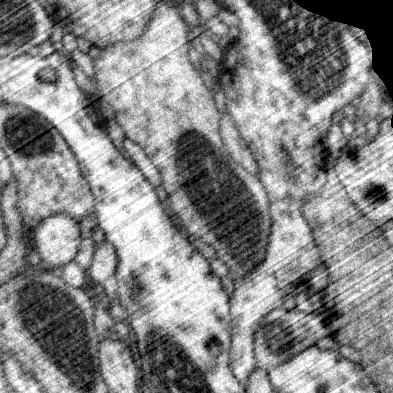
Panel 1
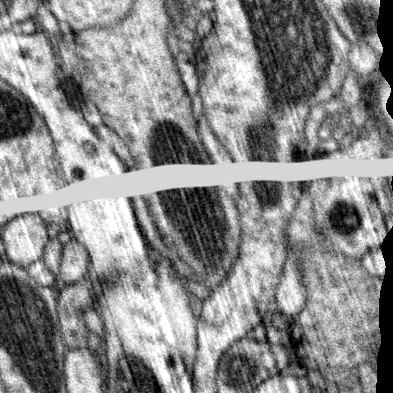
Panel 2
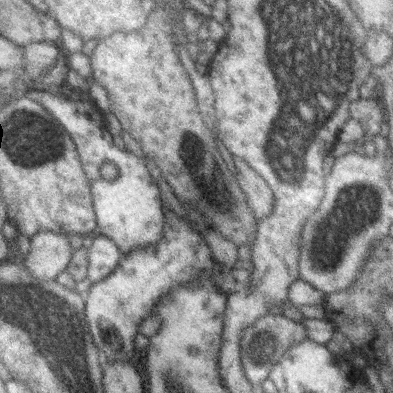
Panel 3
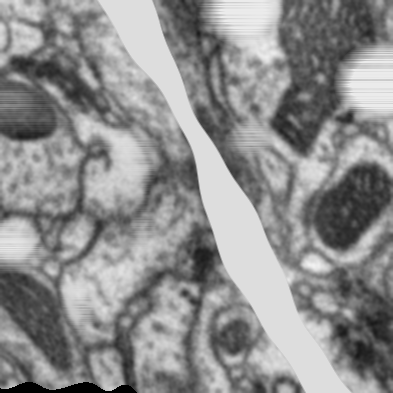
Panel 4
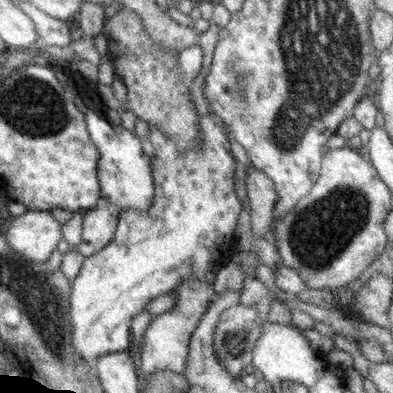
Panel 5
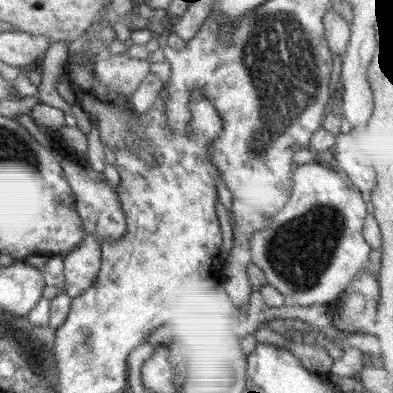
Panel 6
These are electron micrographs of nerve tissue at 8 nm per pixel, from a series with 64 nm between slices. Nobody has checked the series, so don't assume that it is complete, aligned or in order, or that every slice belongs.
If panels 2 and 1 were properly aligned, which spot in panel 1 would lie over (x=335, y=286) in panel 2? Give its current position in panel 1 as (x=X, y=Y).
(x=365, y=261)

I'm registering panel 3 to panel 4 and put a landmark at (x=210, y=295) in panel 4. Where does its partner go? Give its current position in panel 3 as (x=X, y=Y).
(x=233, y=309)

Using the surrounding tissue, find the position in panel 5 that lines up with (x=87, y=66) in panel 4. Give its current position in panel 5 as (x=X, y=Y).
(x=105, y=61)

